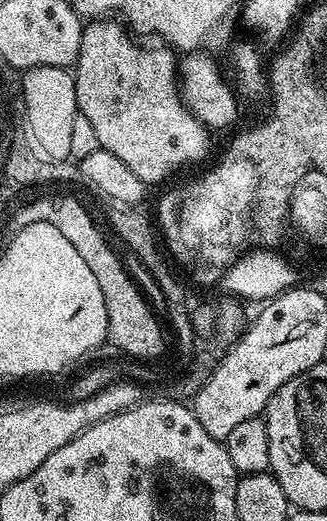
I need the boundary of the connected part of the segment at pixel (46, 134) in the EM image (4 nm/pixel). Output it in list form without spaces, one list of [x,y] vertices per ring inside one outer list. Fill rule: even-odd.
[[[39,66],[23,71],[18,90],[24,98],[25,119],[43,158],[66,162],[70,159],[70,136],[76,115],[76,80],[71,69],[63,66]]]

